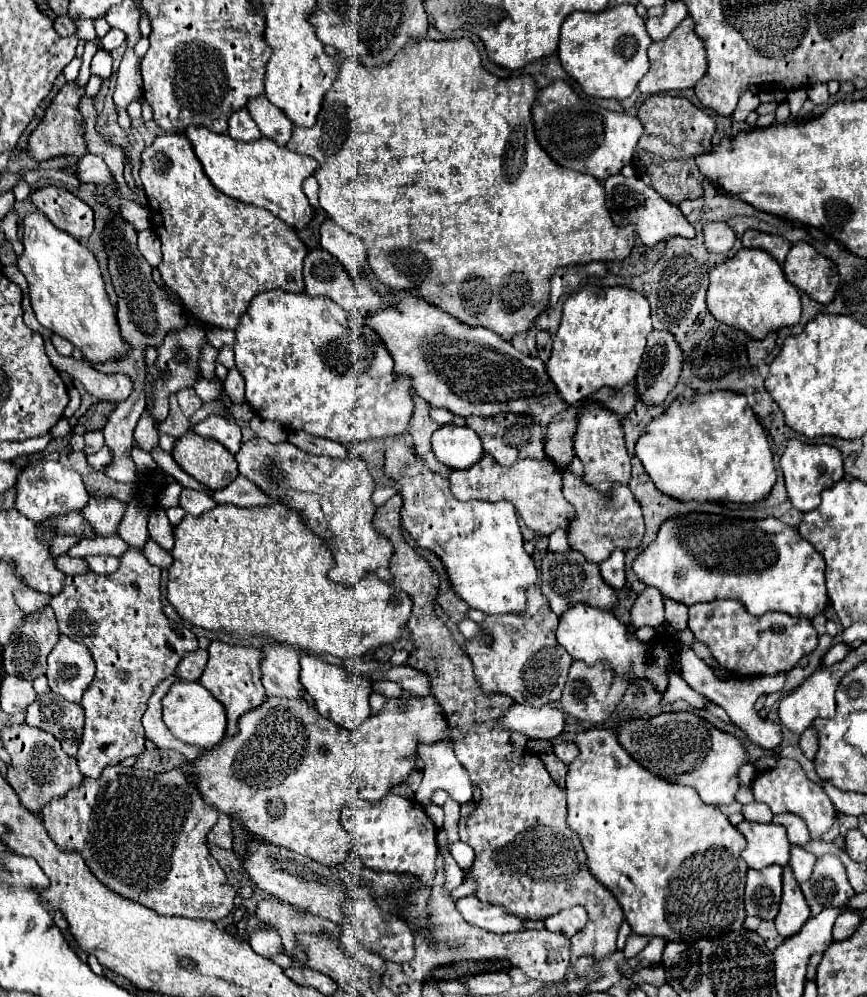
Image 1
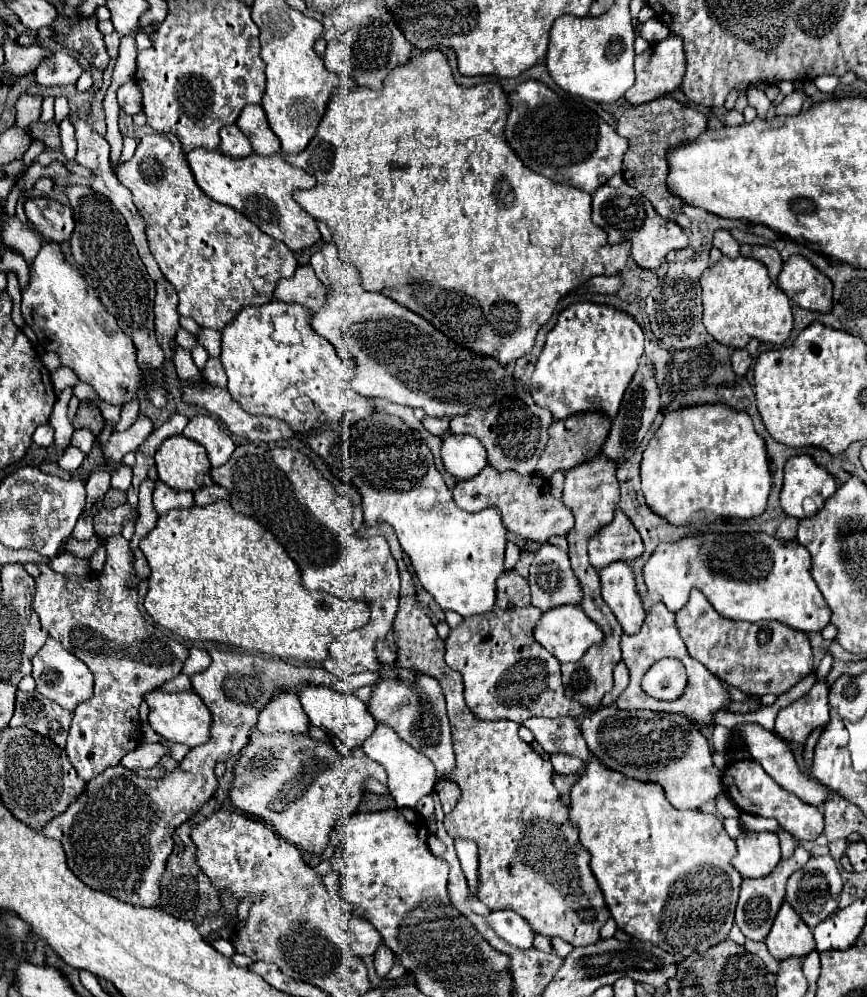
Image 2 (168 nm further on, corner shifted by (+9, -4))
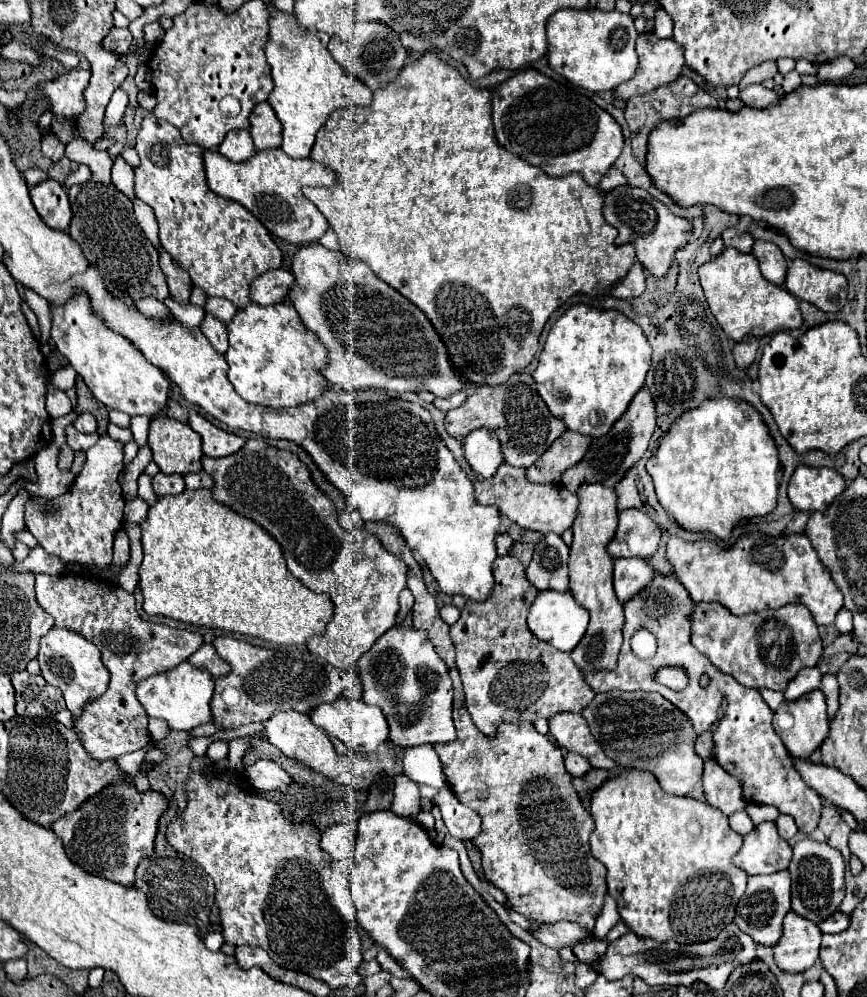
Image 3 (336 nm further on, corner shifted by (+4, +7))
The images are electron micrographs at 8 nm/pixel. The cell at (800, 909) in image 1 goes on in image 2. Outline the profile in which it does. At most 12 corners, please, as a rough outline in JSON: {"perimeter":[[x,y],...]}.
{"perimeter":[[784,903],[766,937],[774,959],[816,951],[812,929]]}

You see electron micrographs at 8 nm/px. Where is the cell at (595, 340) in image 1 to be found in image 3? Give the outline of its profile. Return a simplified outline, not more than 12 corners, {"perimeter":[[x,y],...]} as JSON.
{"perimeter":[[575,304],[533,378],[569,430],[607,434],[651,346],[617,310]]}

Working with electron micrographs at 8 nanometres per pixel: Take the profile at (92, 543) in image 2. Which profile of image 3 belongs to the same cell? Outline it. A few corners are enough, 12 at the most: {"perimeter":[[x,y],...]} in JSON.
{"perimeter":[[123,442],[87,450],[69,492],[27,504],[39,546],[67,564],[109,564],[125,498]]}

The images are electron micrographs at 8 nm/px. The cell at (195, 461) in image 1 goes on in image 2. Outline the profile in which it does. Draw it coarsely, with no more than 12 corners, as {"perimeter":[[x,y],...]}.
{"perimeter":[[168,437],[154,455],[158,479],[176,491],[214,485],[200,443]]}

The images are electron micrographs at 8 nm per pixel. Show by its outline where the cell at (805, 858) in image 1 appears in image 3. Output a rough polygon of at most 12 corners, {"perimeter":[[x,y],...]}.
{"perimeter":[[781,814],[775,820],[781,838],[791,840],[797,824],[791,816]]}

